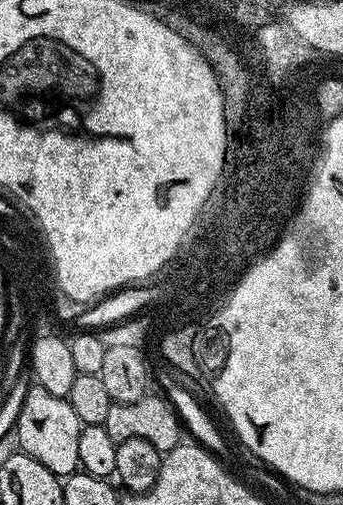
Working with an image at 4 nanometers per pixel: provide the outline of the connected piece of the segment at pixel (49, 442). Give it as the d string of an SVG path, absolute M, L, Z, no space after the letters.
M31 385L24 397L16 426L16 436L21 454L32 457L44 465L52 474L59 477L74 474L79 470L79 442L83 424L72 410L69 398L48 393L48 389Z

